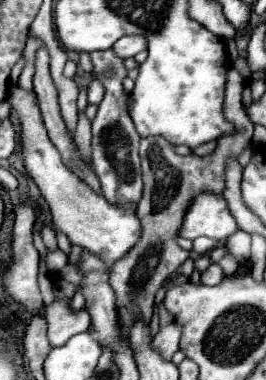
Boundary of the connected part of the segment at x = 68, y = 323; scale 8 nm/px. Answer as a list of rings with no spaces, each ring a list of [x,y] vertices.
[[[58,300],[58,302],[52,302],[50,306],[46,306],[44,318],[48,320],[50,344],[62,346],[74,334],[88,332],[90,330],[90,318],[86,314],[88,314],[86,310],[72,314],[68,300]]]

